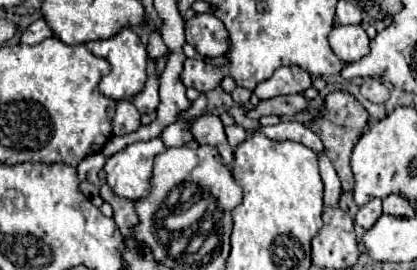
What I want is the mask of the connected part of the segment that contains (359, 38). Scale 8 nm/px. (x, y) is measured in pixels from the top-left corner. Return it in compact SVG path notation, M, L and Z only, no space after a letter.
M358 24L356 26L334 26L328 40L330 40L330 48L334 50L334 54L346 64L358 62L370 52L368 34Z

